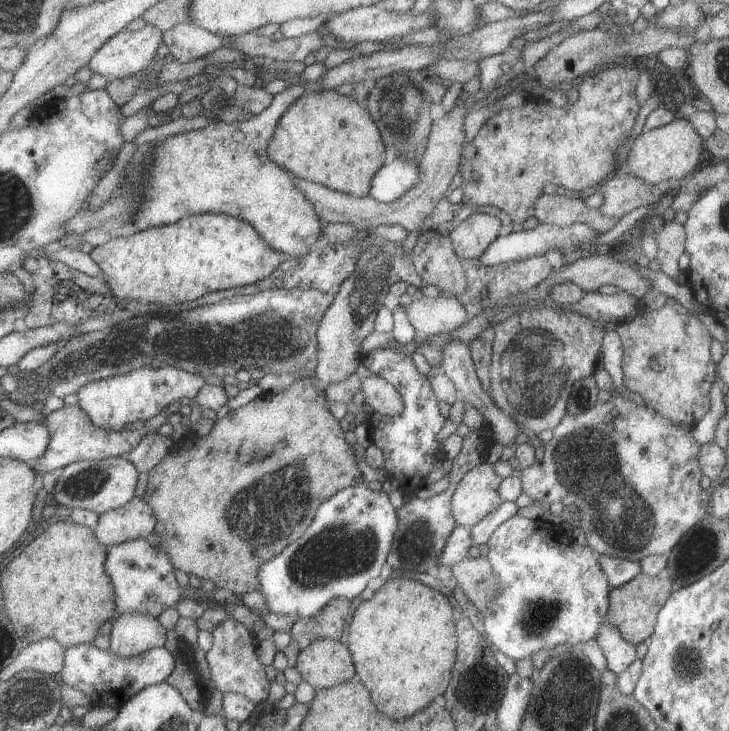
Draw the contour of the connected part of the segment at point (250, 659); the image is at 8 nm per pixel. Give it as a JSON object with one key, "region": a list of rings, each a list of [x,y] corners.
{"region":[[[234,617],[220,624],[212,633],[214,634],[214,645],[211,650],[208,650],[208,661],[216,685],[224,694],[232,692],[244,694],[256,704],[267,700],[269,692],[271,692],[272,680],[266,673],[266,666],[257,654],[260,640],[245,624]]]}

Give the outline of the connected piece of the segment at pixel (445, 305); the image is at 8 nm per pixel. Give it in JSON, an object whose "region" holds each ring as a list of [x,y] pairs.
{"region":[[[417,295],[406,307],[405,314],[416,332],[429,336],[451,332],[469,320],[463,306],[453,296],[429,298]]]}

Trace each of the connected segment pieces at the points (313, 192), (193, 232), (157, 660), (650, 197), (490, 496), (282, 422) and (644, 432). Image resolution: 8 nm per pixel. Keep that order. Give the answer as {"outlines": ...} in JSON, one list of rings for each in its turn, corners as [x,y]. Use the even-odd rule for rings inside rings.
{"outlines":[[[[456,98],[457,104],[453,104],[453,109],[447,114],[443,114],[441,118],[433,120],[433,129],[429,134],[429,141],[426,143],[426,150],[419,164],[421,166],[421,182],[413,186],[413,190],[409,190],[405,196],[393,203],[381,203],[372,195],[365,198],[351,196],[337,190],[331,190],[323,184],[315,184],[309,180],[303,180],[294,176],[297,188],[307,196],[309,202],[315,206],[317,214],[321,216],[323,223],[350,223],[358,230],[376,229],[378,226],[393,226],[397,225],[404,227],[409,234],[415,236],[423,231],[428,224],[425,222],[431,214],[435,204],[444,199],[444,194],[447,194],[449,183],[454,174],[459,170],[460,153],[463,148],[464,118],[468,114],[465,110],[464,102]]],[[[213,212],[189,215],[175,224],[161,225],[128,237],[111,239],[104,245],[93,248],[90,255],[103,269],[117,298],[149,301],[160,306],[196,301],[209,293],[255,284],[271,276],[283,261],[291,259],[283,251],[274,249],[248,220]]],[[[94,642],[69,647],[66,649],[66,663],[62,670],[63,682],[74,689],[79,689],[90,698],[90,707],[108,706],[119,712],[123,705],[136,697],[148,686],[165,682],[176,667],[176,658],[165,647],[155,647],[144,653],[124,657],[111,649],[99,648]]],[[[616,171],[596,187],[603,196],[598,210],[603,216],[619,220],[640,206],[657,204],[663,195],[674,192],[677,185],[677,182],[672,181],[647,185],[633,174]]],[[[488,463],[470,468],[452,494],[452,514],[457,525],[470,527],[488,516],[503,501],[497,494],[501,482]]],[[[302,374],[298,381],[279,393],[271,391],[238,409],[230,409],[208,434],[195,438],[191,444],[185,442],[175,452],[171,450],[171,454],[150,470],[143,498],[156,510],[158,523],[154,533],[160,538],[157,546],[170,554],[177,569],[209,579],[216,588],[224,588],[237,596],[262,590],[261,565],[303,537],[324,502],[342,490],[364,483],[355,450],[347,442],[339,420],[329,410],[326,391],[315,386],[314,381],[315,377]]],[[[623,395],[623,396],[617,396],[616,398],[609,398],[608,401],[604,403],[599,403],[595,406],[592,406],[589,408],[589,410],[585,410],[585,412],[581,412],[581,414],[577,414],[577,416],[570,415],[569,413],[565,412],[563,415],[563,418],[557,423],[557,426],[555,428],[552,428],[552,436],[551,439],[544,444],[544,453],[543,457],[541,458],[541,462],[533,463],[530,467],[525,467],[524,469],[519,468],[519,470],[512,470],[517,471],[518,475],[521,479],[522,484],[522,492],[524,492],[529,498],[533,500],[533,502],[539,502],[547,504],[549,506],[552,502],[560,502],[563,505],[567,504],[575,504],[575,506],[578,508],[579,512],[579,523],[576,525],[576,531],[582,531],[585,535],[585,538],[587,540],[588,547],[592,549],[595,554],[599,555],[611,555],[614,557],[621,557],[627,560],[637,561],[639,562],[643,557],[646,557],[647,555],[663,555],[663,554],[669,554],[670,550],[677,544],[677,541],[679,538],[681,538],[681,535],[688,529],[691,528],[698,520],[701,520],[705,514],[709,513],[709,504],[710,504],[710,495],[709,491],[705,489],[701,489],[701,486],[699,485],[699,479],[701,478],[702,472],[700,469],[700,464],[697,460],[698,455],[698,448],[699,443],[691,436],[690,431],[685,431],[681,428],[678,428],[676,425],[671,424],[669,419],[666,419],[665,417],[662,417],[658,412],[655,412],[653,409],[650,409],[649,407],[645,406],[645,404],[642,404],[639,400],[636,398]]]]}

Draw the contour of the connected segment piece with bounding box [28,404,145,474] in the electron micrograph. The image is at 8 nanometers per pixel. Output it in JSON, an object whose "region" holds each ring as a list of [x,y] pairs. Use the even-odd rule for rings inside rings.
{"region":[[[79,404],[64,405],[56,411],[49,412],[43,420],[52,432],[52,441],[49,443],[47,452],[37,460],[29,461],[29,466],[36,470],[37,474],[58,473],[68,464],[91,459],[102,461],[109,457],[123,457],[135,450],[144,440],[145,434],[139,429],[123,429],[121,431],[107,430],[98,427],[92,418]]]}

